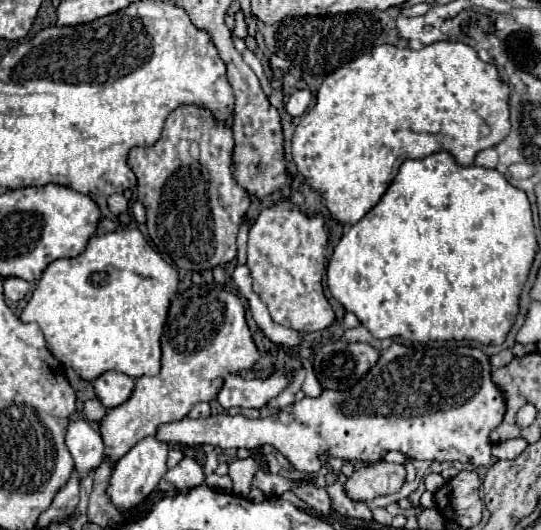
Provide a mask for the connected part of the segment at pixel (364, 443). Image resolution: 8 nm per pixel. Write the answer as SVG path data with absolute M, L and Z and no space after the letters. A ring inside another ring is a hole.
M393 343L381 353L371 371L351 389L333 391L323 389L319 397L305 397L269 417L247 419L243 415L209 415L205 419L181 419L161 425L155 433L169 445L213 445L221 449L259 449L263 445L275 447L289 459L295 471L317 473L323 467L321 457L337 457L353 463L377 463L389 451L401 451L415 461L451 461L463 465L491 465L489 433L501 423L505 415L505 401L499 387L491 381L489 357L473 347L405 347Z

